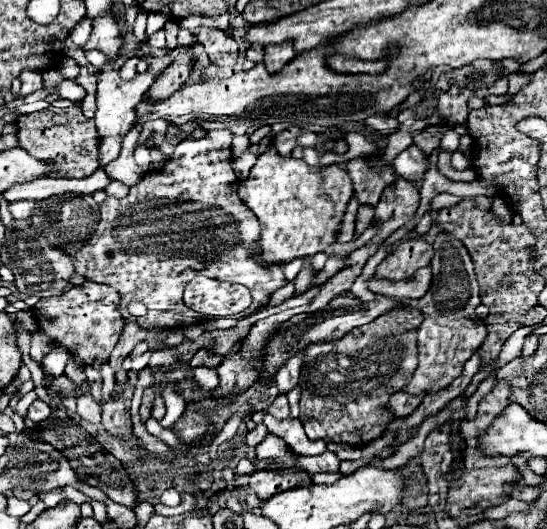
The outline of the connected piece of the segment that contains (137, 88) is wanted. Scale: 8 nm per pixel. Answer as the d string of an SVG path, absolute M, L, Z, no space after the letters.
M106 66L102 70L100 80L98 80L98 94L96 94L98 112L96 112L96 120L94 120L98 134L100 134L100 144L98 144L98 164L100 166L106 166L108 162L118 158L120 148L122 148L122 140L128 134L128 130L134 126L134 120L136 120L134 106L142 100L142 96L154 84L156 78L158 78L158 74L144 72L144 74L136 74L132 80L120 80L118 68Z

